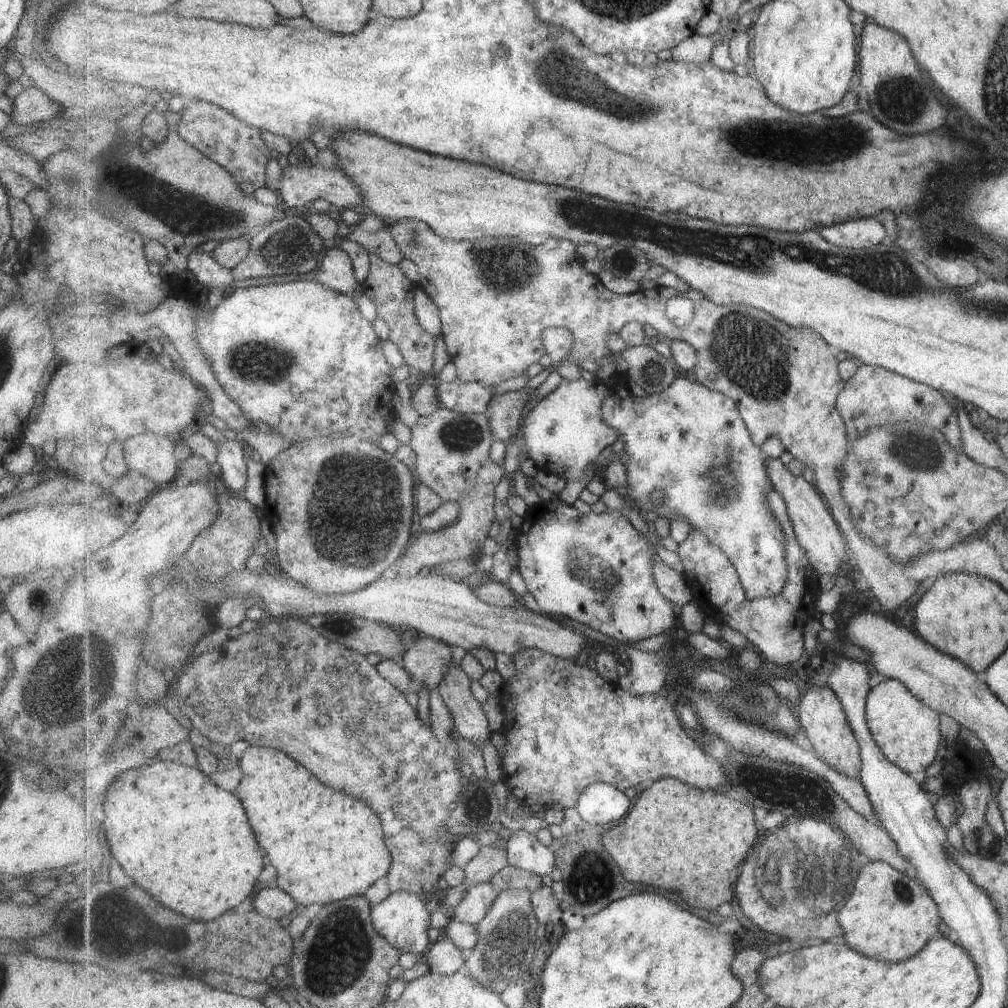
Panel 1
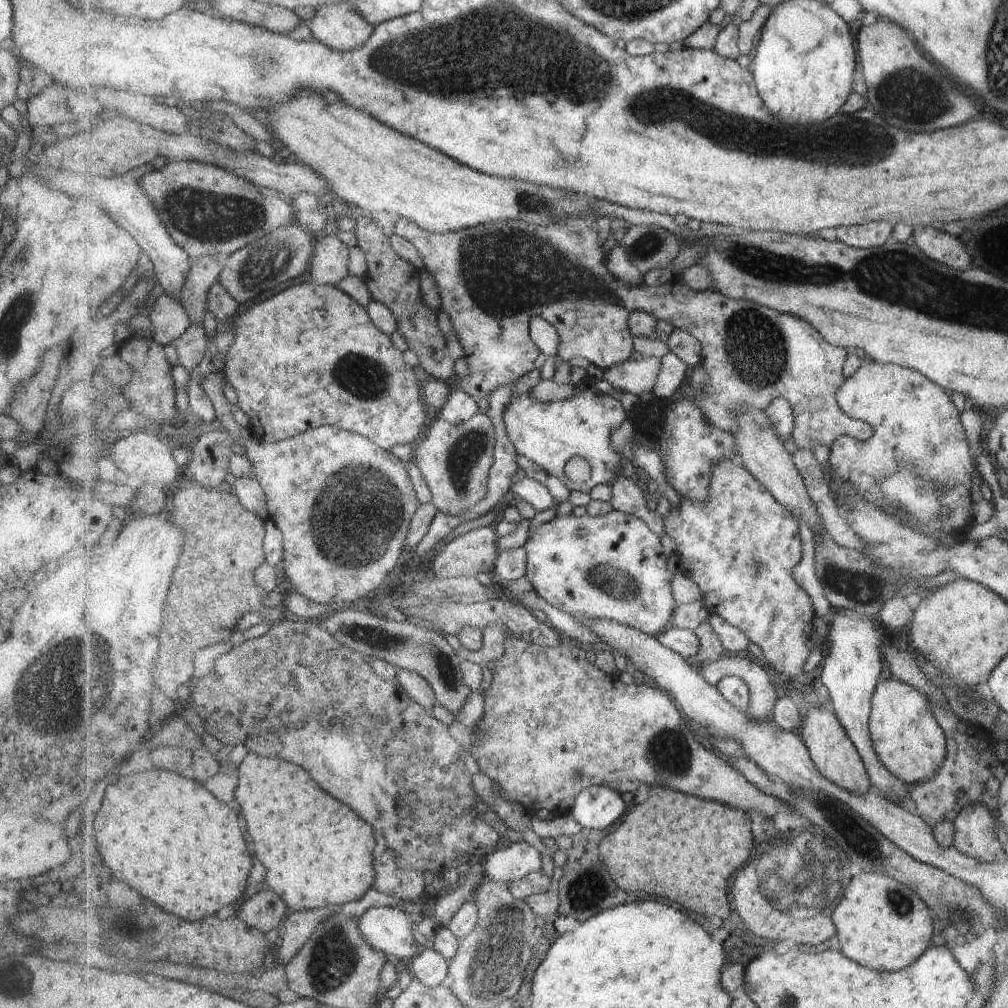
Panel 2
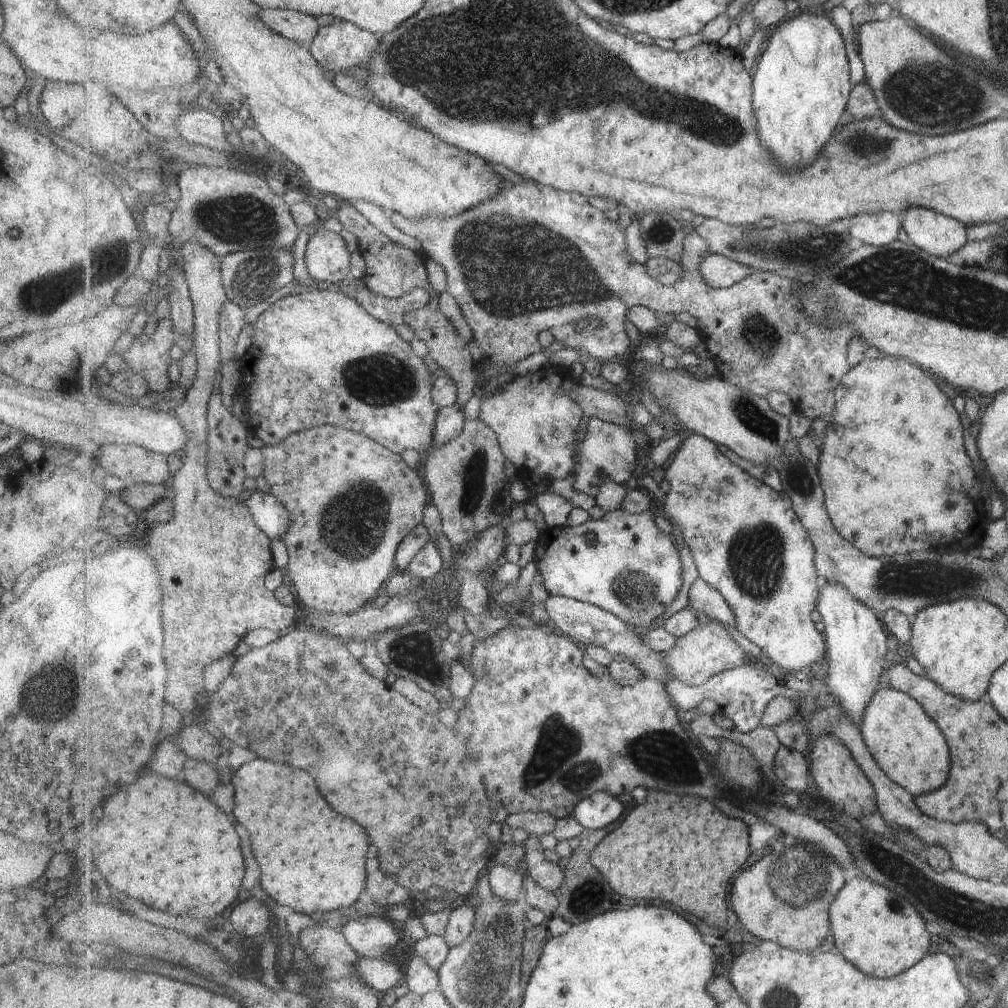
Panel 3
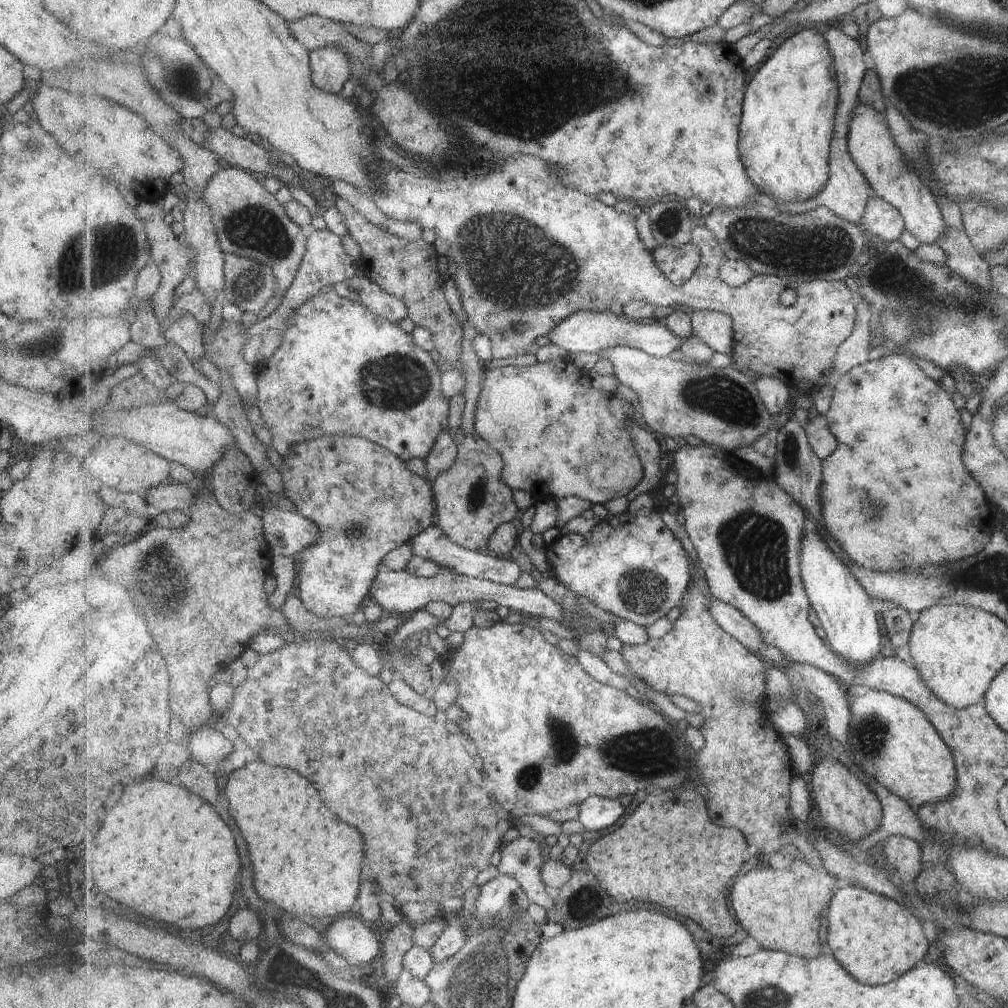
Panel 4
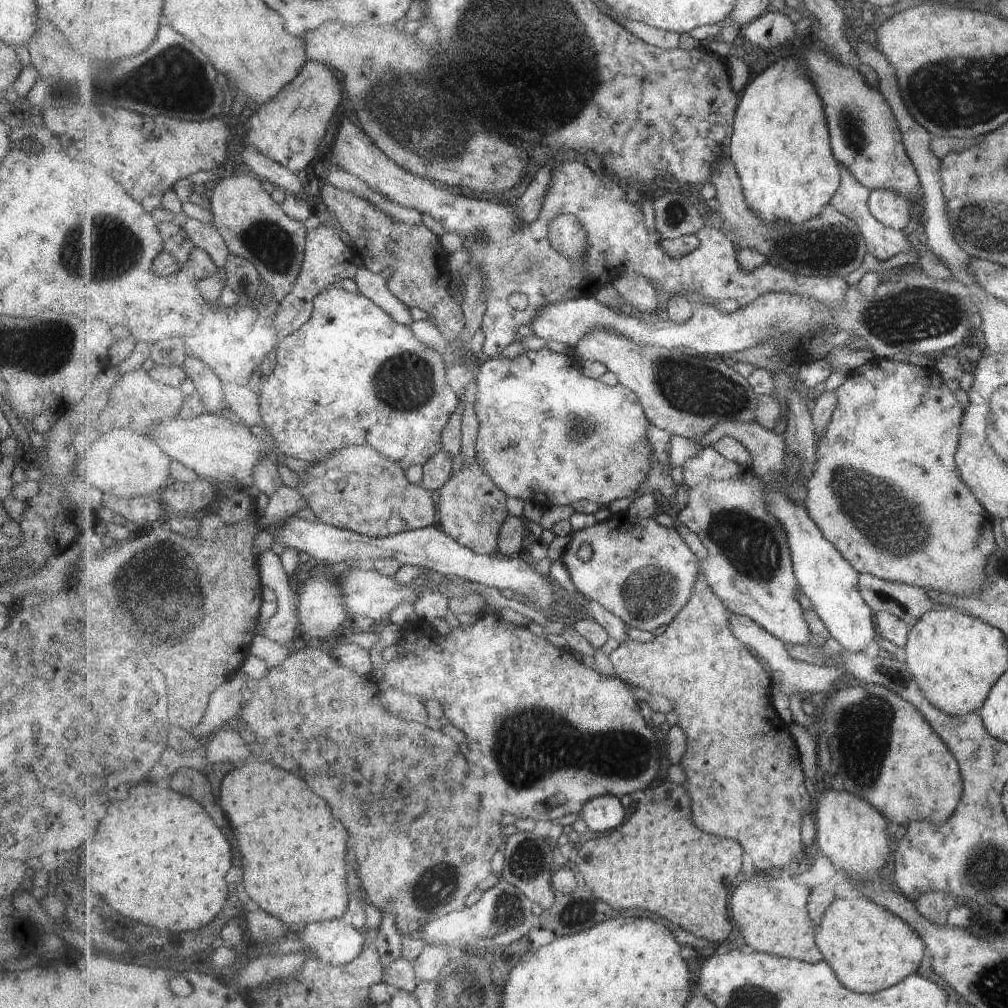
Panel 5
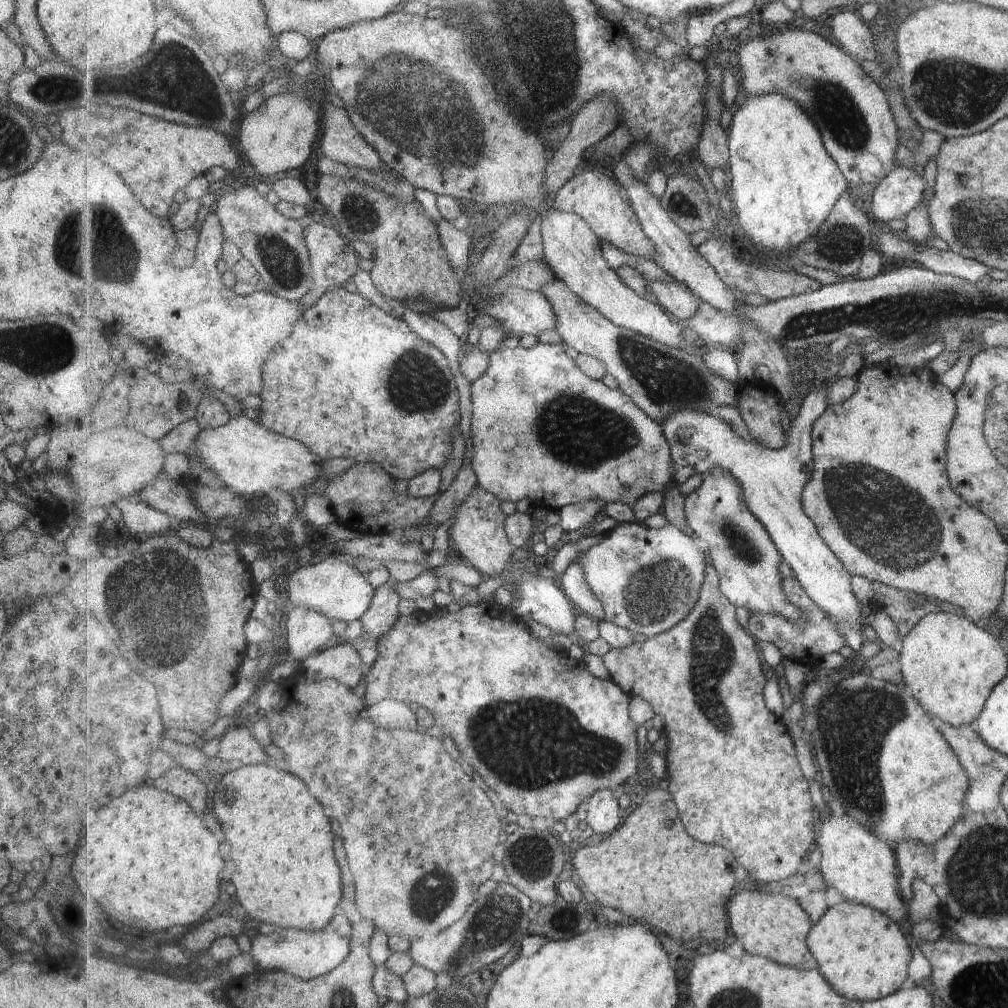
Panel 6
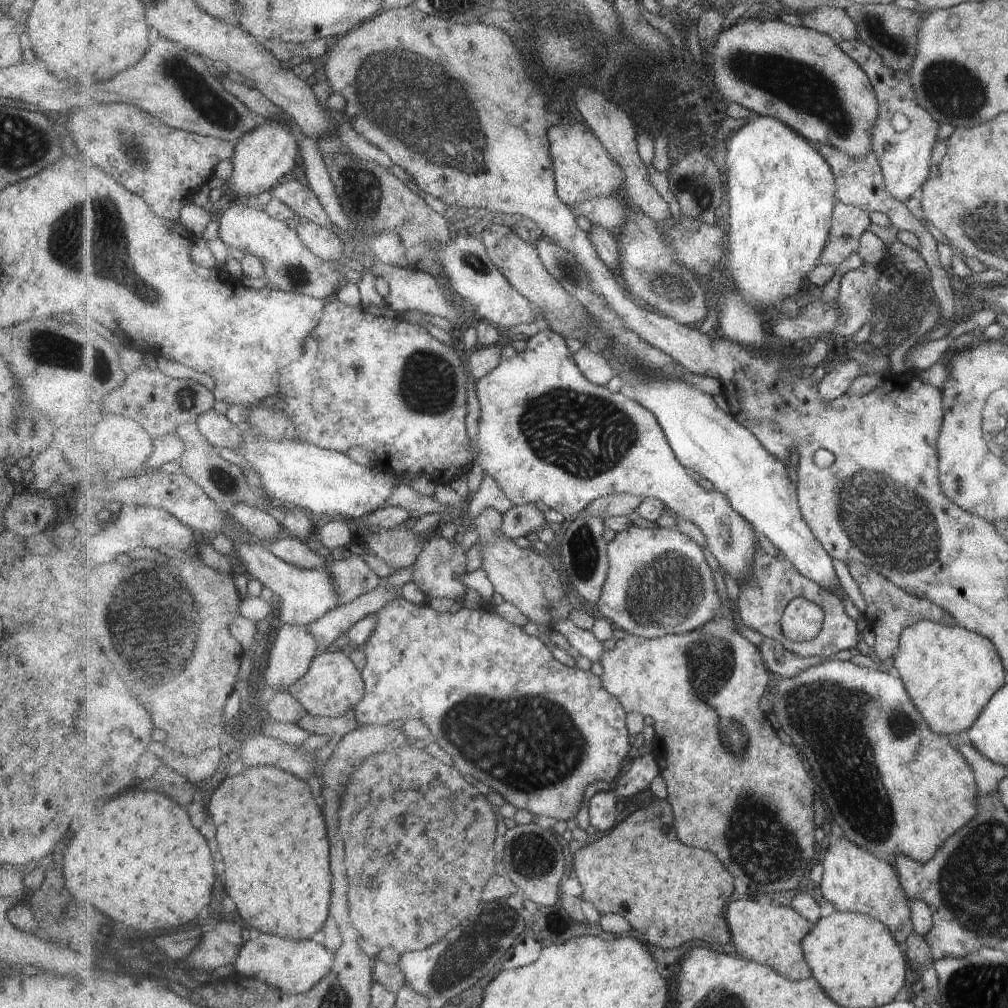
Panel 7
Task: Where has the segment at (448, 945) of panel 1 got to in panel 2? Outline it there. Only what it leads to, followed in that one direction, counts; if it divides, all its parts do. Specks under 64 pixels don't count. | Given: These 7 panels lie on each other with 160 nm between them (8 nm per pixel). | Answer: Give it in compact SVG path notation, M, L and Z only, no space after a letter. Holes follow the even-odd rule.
M429 945L413 958L410 972L413 979L419 979L429 989L448 983L448 960Z

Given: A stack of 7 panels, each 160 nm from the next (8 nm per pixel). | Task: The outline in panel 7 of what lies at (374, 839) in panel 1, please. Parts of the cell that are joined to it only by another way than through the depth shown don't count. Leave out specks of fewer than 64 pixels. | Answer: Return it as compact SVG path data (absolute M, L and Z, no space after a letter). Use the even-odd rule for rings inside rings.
M258 766L246 768L243 774L239 776L231 776L223 782L223 786L213 794L211 798L211 818L213 818L213 824L217 826L217 840L219 840L219 846L221 846L221 854L225 858L225 864L227 864L227 872L225 872L225 886L229 890L229 896L233 894L233 900L235 900L236 908L241 916L241 919L251 927L251 931L254 934L267 933L268 935L277 935L292 941L302 941L313 938L319 930L323 930L325 922L329 918L329 904L331 904L331 890L333 890L333 876L331 876L331 862L329 862L329 836L327 836L327 826L325 826L325 818L323 818L323 812L321 808L317 806L315 802L315 796L313 796L313 790L311 786L303 781L301 777L287 772L285 769L277 768L274 766Z

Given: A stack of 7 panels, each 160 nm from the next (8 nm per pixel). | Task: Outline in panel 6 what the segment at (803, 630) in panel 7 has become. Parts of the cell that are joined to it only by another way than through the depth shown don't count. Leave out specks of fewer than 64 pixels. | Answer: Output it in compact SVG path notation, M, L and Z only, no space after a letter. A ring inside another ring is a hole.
M537 341L528 349L519 346L513 349L502 347L490 354L490 365L487 372L472 383L472 469L478 476L479 486L493 493L501 502L511 500L515 503L529 498L535 507L545 507L551 511L560 511L563 507L585 501L621 502L631 507L646 494L664 494L670 488L671 474L675 466L672 462L670 444L664 435L661 424L641 410L641 407L623 389L608 388L603 382L587 376L576 360L565 352L566 347L567 344L563 342L543 343ZM723 467L706 472L703 474L703 486L685 498L688 525L695 531L697 540L710 551L724 595L736 608L785 616L793 624L801 626L804 610L791 603L784 591L784 578L779 570L784 556L777 550L765 525L749 510L741 483L732 473Z

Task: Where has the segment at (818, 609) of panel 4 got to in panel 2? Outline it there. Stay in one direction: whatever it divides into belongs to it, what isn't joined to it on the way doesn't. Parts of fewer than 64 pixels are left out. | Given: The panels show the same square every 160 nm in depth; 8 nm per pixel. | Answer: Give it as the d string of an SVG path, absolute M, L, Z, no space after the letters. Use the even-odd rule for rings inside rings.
M833 610L830 618L831 622L827 632L830 649L822 666L821 683L828 689L829 699L832 701L837 718L844 725L844 729L848 732L853 744L856 744L860 757L864 760L873 790L885 796L887 800L899 804L911 786L905 785L881 764L881 760L873 748L872 732L870 731L872 696L875 684L877 684L877 676L881 672L879 646L882 646L882 634L873 628L871 618L867 618L867 616L859 615L858 618L851 618L847 614L841 614L840 610Z

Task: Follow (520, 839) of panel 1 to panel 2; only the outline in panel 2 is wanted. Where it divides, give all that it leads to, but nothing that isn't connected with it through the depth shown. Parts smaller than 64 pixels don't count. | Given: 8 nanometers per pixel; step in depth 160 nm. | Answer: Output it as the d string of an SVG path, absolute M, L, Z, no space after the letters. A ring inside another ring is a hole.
M523 840L507 847L498 846L485 852L484 856L485 880L491 879L507 887L543 868L542 855Z

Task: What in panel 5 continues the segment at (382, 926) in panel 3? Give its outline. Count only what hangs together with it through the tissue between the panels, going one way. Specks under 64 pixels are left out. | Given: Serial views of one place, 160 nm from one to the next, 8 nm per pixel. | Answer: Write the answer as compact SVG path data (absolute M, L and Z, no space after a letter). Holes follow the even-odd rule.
M347 919L307 925L297 940L310 951L309 958L333 966L349 964L365 950L365 938Z

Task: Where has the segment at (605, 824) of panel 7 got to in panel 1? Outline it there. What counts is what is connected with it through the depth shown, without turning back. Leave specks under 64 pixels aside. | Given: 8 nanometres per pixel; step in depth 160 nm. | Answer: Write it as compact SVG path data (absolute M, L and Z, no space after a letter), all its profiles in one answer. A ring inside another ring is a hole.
M593 783L580 796L576 809L581 818L592 825L609 824L631 810L631 800L611 784Z

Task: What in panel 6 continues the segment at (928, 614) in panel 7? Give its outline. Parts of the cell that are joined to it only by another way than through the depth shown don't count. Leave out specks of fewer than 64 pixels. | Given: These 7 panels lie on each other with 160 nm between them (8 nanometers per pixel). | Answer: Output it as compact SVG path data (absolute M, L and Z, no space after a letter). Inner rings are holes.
M875 581L872 583L872 612L881 611L895 623L899 640L916 626L922 616L943 612L939 605L920 595L900 591Z

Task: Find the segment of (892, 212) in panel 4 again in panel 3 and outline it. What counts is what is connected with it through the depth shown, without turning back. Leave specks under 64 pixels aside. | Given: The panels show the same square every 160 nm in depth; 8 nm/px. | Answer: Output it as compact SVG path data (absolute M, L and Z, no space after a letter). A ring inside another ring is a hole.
M889 211L863 213L845 219L851 236L862 240L865 245L874 247L885 246L895 241L900 223L899 215Z

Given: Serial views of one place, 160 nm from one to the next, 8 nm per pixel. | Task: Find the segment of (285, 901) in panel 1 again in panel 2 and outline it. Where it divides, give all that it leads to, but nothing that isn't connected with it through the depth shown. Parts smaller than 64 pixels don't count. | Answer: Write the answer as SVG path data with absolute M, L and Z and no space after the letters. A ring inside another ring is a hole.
M274 890L259 891L247 899L236 912L236 916L253 929L269 932L281 924L289 913L285 900Z

